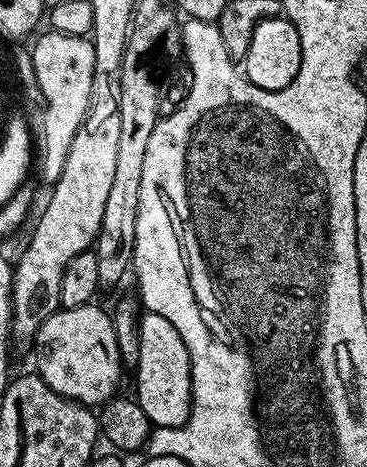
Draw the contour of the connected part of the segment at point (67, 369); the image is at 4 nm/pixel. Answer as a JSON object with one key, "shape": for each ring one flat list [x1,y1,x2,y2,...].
{"shape":[[98,303,72,307,71,309,59,308,38,328,36,340,33,342,34,353,38,356,37,376,52,387,60,395,64,395,73,401,80,401,87,407,101,407,115,396,118,385,118,376,124,372,122,356,118,354,118,344,114,334,114,318,109,312,98,306]]}

